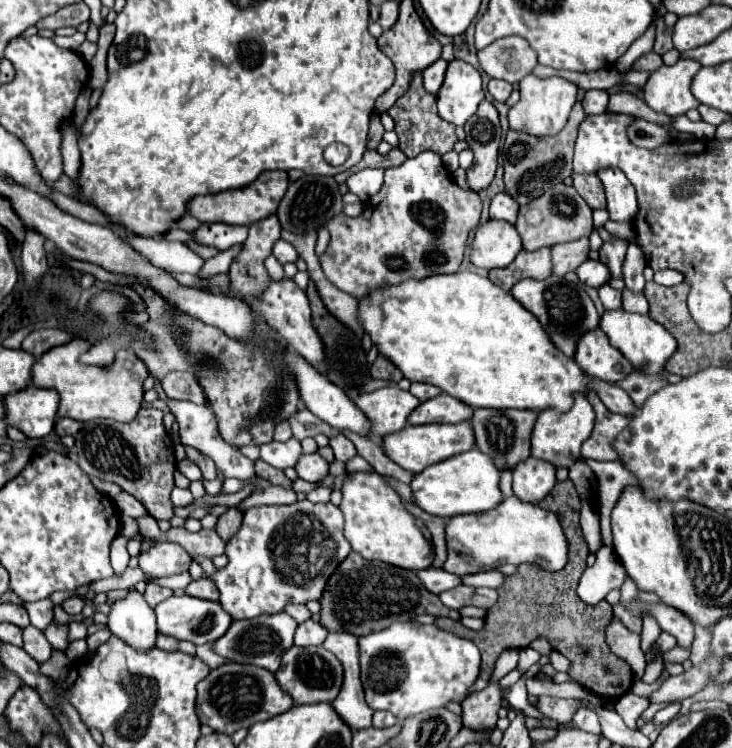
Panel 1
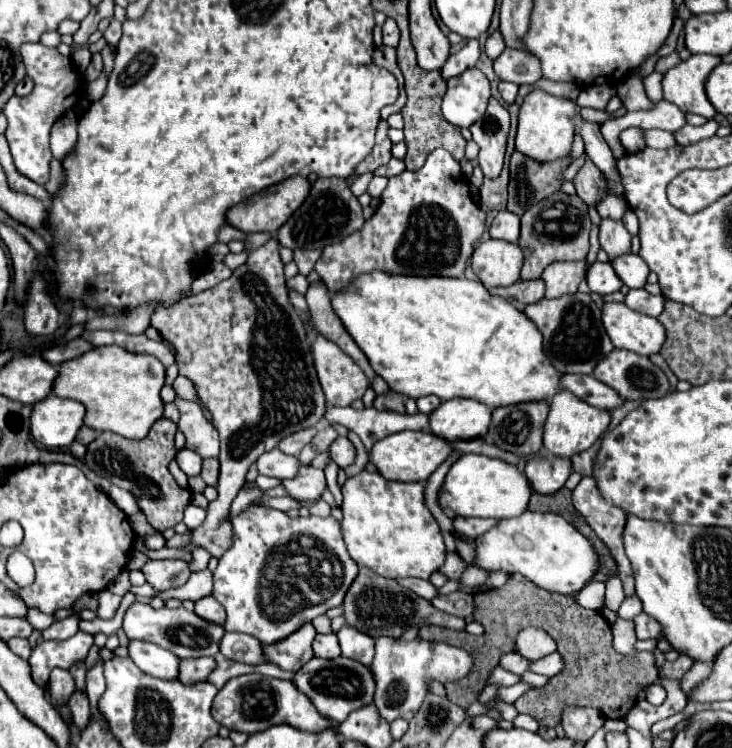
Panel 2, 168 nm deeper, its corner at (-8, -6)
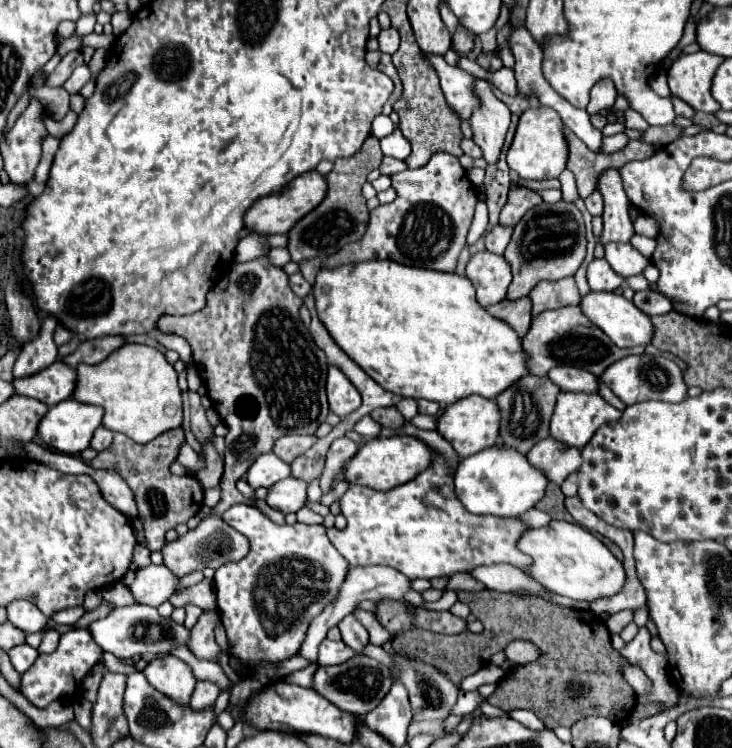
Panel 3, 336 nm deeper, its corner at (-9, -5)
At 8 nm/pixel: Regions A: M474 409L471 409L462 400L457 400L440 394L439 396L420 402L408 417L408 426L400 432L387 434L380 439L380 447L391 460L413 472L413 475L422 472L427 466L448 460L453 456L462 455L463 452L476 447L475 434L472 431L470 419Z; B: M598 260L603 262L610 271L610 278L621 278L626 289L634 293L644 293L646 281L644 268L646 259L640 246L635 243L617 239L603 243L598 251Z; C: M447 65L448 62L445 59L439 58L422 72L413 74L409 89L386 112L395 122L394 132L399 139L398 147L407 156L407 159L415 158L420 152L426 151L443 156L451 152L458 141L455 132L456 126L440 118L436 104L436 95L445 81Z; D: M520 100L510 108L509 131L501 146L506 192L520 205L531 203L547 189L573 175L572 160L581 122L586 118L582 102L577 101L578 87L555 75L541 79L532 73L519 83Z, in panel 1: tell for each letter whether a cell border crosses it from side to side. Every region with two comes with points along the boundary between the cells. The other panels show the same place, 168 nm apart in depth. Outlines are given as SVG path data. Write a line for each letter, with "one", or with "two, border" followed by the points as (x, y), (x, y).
A: two, border (469, 420), (455, 423), (434, 422), (408, 425)
B: two, border (629, 242), (622, 264), (622, 278)
C: two, border (422, 72), (423, 87), (429, 93), (435, 95)
D: two, border (576, 100), (570, 110), (566, 124), (552, 135), (539, 136), (527, 131), (510, 129)

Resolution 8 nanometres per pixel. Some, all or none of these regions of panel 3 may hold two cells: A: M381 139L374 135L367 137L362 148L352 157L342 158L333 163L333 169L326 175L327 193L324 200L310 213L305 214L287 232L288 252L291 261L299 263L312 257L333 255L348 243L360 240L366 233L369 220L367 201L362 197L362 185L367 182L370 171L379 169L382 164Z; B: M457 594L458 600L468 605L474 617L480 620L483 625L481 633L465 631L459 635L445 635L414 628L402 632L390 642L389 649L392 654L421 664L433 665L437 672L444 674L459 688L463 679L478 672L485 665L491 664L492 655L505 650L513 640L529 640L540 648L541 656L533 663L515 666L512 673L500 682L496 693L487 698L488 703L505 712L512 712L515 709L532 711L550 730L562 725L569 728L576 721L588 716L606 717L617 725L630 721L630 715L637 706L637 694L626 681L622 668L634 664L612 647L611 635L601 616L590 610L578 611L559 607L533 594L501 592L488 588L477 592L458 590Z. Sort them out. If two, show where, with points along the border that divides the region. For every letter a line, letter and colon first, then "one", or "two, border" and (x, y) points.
A: one
B: one

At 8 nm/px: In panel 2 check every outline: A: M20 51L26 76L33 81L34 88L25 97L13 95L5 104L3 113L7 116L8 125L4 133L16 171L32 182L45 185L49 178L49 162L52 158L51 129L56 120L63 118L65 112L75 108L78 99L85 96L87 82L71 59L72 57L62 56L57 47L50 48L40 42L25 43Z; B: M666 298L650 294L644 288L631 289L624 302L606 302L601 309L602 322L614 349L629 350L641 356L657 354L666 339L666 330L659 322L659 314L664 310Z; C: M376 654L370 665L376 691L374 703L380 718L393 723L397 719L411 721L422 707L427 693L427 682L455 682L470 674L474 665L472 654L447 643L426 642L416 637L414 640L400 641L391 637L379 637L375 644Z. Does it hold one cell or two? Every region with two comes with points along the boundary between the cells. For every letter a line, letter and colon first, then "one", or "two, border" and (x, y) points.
A: one
B: two, border (623, 302), (642, 313), (657, 317)
C: one

